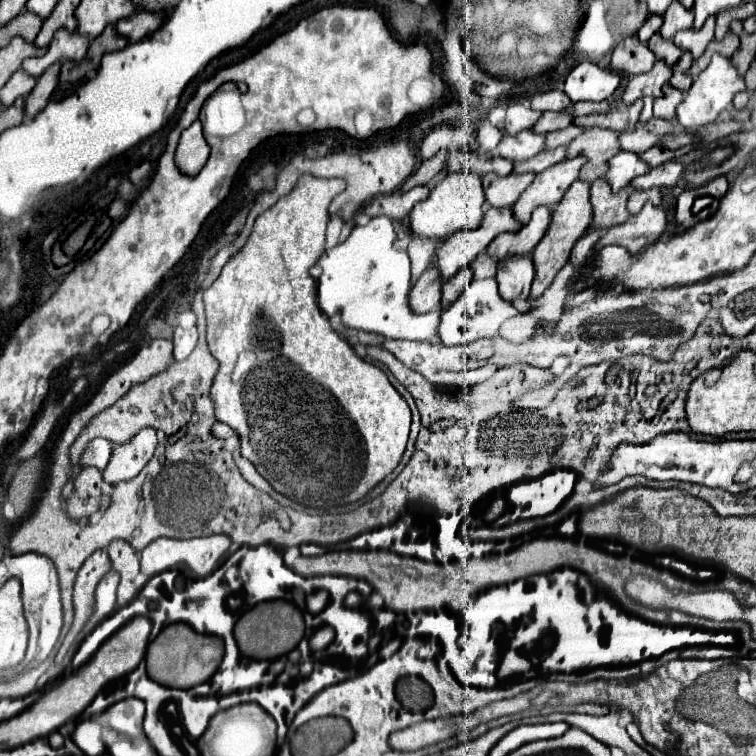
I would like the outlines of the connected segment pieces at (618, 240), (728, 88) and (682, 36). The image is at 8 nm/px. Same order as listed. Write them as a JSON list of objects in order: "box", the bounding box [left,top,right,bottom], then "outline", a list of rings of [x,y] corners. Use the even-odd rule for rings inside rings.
[{"box":[595,202,667,252],"outline":[[[647,202],[643,210],[629,218],[625,224],[613,226],[601,236],[595,250],[603,248],[605,244],[619,244],[625,246],[629,252],[639,252],[641,248],[655,242],[667,228],[667,214],[661,206],[653,206]]]},{"box":[677,54,745,132],"outline":[[[715,54],[711,58],[711,64],[697,76],[693,86],[685,92],[685,98],[677,108],[679,124],[689,132],[695,132],[705,124],[711,124],[733,102],[733,96],[741,90],[745,90],[745,80],[743,80],[743,76],[739,76],[733,60],[725,58],[721,54]]]},{"box":[673,16,715,58],"outline":[[[709,16],[709,20],[705,20],[705,24],[695,30],[693,26],[687,30],[679,30],[673,36],[673,42],[685,52],[689,50],[693,54],[693,58],[701,56],[701,52],[705,52],[707,44],[713,40],[713,30],[715,30],[715,16]]]}]

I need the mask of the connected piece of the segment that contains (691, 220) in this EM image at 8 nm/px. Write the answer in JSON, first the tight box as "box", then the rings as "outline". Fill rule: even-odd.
{"box":[675,188,697,228],"outline":[[[685,188],[683,194],[677,200],[677,212],[675,212],[677,224],[681,224],[685,228],[691,228],[693,224],[697,224],[697,216],[691,212],[693,200],[695,200],[695,190],[693,188]]]}

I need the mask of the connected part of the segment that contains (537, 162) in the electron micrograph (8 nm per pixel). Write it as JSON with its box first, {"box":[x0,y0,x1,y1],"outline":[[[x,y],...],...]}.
{"box":[513,146,567,174],"outline":[[[559,146],[555,150],[545,150],[541,154],[533,156],[533,160],[517,162],[515,168],[513,168],[513,172],[527,172],[527,170],[531,170],[531,172],[539,174],[541,170],[545,170],[545,168],[549,168],[549,166],[565,160],[565,156],[567,156],[567,146]]]}

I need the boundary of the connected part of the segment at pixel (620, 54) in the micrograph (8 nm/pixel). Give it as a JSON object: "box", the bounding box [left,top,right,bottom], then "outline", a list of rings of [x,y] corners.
{"box":[611,36,655,76],"outline":[[[637,36],[621,40],[611,54],[611,68],[625,76],[649,72],[653,64],[655,64],[655,54],[649,50],[645,42],[639,42]]]}

